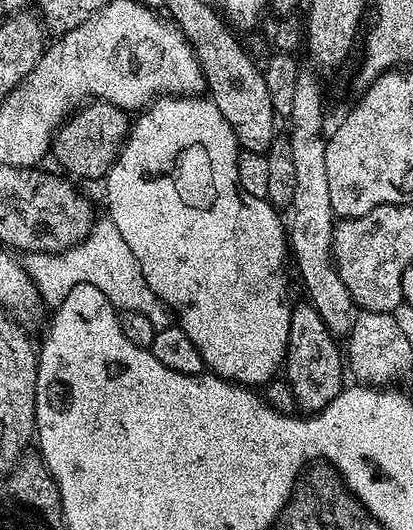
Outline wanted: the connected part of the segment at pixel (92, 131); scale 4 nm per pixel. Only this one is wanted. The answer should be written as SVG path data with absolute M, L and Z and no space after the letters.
M100 100L90 101L65 119L53 139L52 157L57 157L61 161L62 168L60 169L70 170L70 172L65 172L72 175L74 179L104 179L114 162L117 161L117 155L121 153L121 148L125 145L126 138L129 137L130 129L130 115L120 106L112 106L111 103Z

